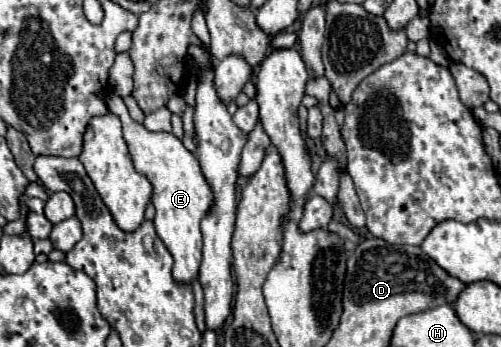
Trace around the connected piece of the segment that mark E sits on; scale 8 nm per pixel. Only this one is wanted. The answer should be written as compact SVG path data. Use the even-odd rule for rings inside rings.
M106 93L104 95L106 107L116 113L122 119L124 127L124 139L130 147L130 155L134 161L134 167L148 177L152 183L152 203L156 207L156 233L164 241L166 249L174 257L174 269L172 275L176 283L192 285L194 279L198 277L200 269L200 247L202 247L202 237L200 237L200 221L210 213L214 205L214 191L210 189L206 177L202 175L198 159L182 145L180 139L176 139L172 133L150 133L142 125L134 123L128 117L128 109L122 103L122 99L116 93Z

